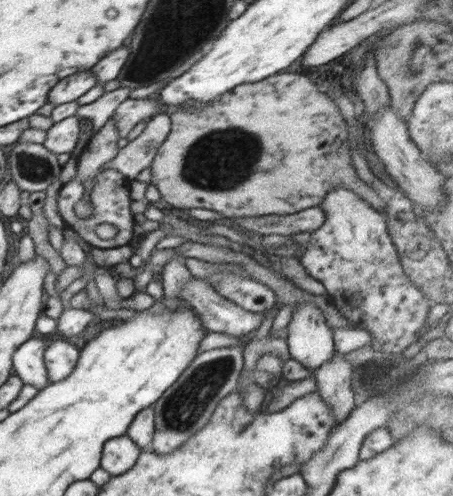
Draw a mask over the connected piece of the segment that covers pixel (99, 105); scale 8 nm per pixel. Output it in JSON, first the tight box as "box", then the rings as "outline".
{"box":[76,87,132,133],"outline":[[[119,87],[114,91],[104,93],[94,102],[80,106],[76,115],[92,120],[92,132],[96,133],[112,118],[112,113],[116,111],[120,103],[128,98],[130,92],[132,92],[131,88]]]}

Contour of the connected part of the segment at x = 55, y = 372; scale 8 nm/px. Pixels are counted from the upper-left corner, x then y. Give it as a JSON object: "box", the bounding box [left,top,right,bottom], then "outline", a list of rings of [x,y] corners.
{"box":[44,340,80,383],"outline":[[[54,340],[45,349],[44,361],[50,383],[62,381],[68,377],[76,367],[80,350],[66,342],[66,340]]]}

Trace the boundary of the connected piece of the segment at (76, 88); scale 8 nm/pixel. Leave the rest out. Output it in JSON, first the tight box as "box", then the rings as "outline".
{"box":[47,69,96,108],"outline":[[[91,69],[66,76],[50,89],[47,102],[54,103],[58,108],[76,101],[82,94],[86,94],[90,88],[96,86],[96,80],[96,75]]]}

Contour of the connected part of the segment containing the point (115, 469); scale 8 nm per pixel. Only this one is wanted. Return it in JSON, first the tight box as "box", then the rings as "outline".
{"box":[101,435,142,477],"outline":[[[127,435],[106,441],[101,454],[101,468],[112,477],[130,470],[137,462],[142,449]]]}

